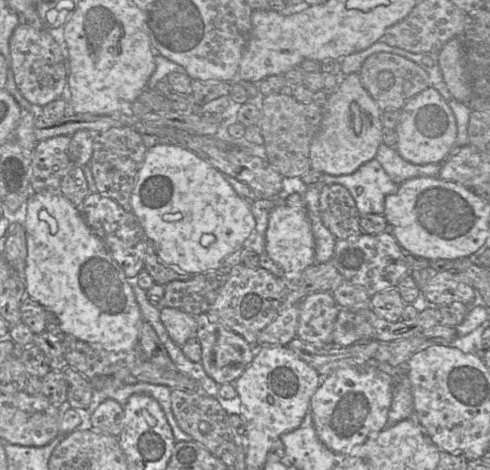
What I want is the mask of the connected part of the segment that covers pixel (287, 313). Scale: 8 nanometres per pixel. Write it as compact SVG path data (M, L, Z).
M294 304L281 312L272 322L263 328L253 346L283 345L286 346L297 337L299 306Z

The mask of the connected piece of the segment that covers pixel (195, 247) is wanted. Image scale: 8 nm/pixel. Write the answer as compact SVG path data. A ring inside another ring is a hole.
M158 144L147 149L131 195L131 212L140 223L146 238L154 244L159 259L167 265L174 267L180 273L191 273L195 275L219 268L229 255L243 246L243 244L252 237L255 233L256 221L251 212L251 204L252 203L247 203L235 192L227 181L226 175L192 151L175 144Z

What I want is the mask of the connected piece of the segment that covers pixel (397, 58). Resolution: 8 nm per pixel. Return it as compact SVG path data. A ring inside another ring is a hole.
M377 52L370 55L365 59L358 73L363 87L381 111L401 110L411 98L430 87L429 76L419 65L408 58L390 52ZM384 70L394 75L394 83L389 89L382 89L378 85L378 74Z

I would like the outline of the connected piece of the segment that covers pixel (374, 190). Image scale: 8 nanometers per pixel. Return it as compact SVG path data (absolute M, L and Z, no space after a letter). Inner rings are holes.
M381 144L376 156L369 162L361 165L350 175L331 176L323 174L322 185L340 184L348 189L352 195L358 212L361 216L367 214L383 215L385 210L385 197L397 193L399 185L403 182L416 177L436 177L442 167L442 163L416 165L403 159L395 148ZM362 187L362 193L357 193L357 188Z

